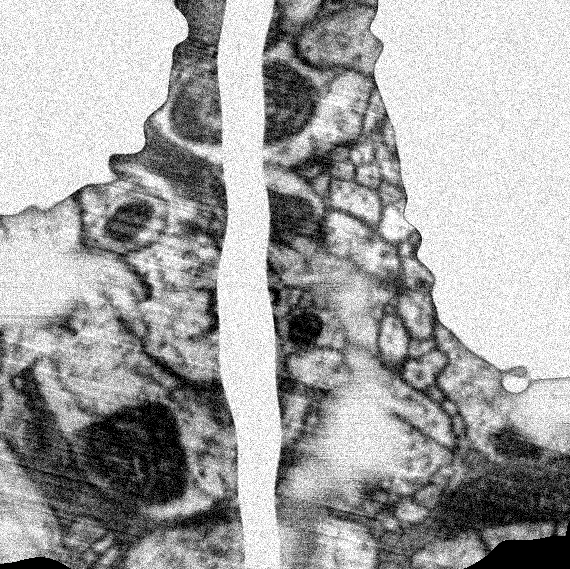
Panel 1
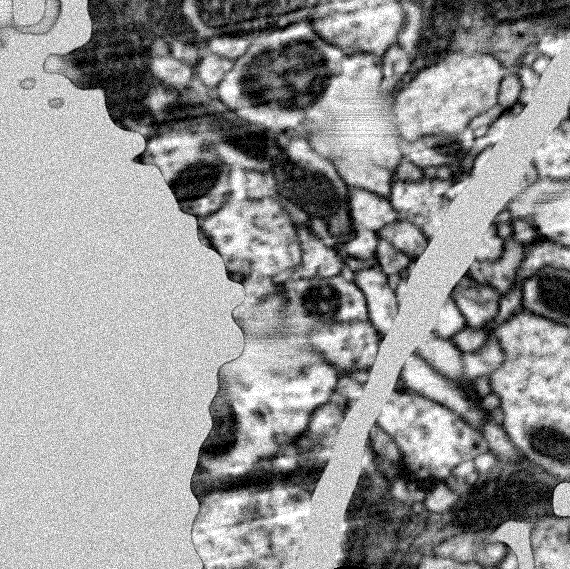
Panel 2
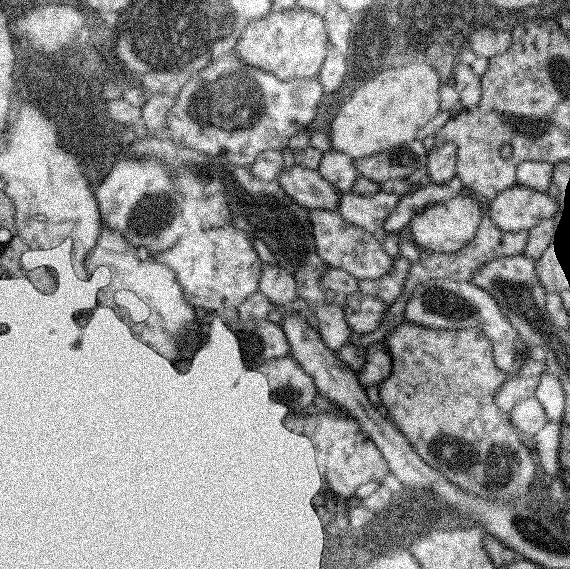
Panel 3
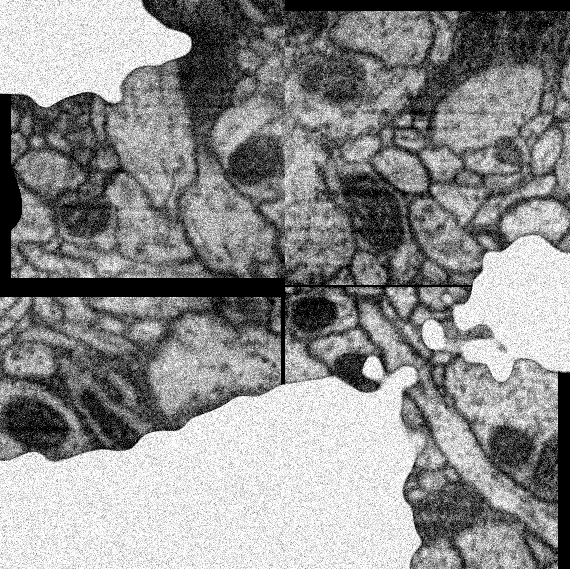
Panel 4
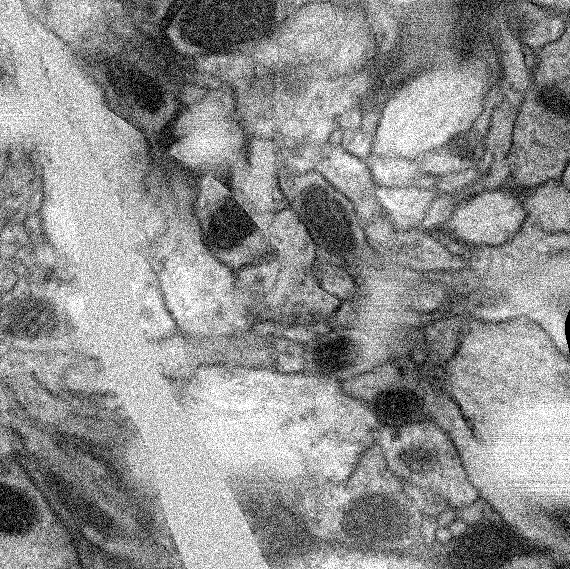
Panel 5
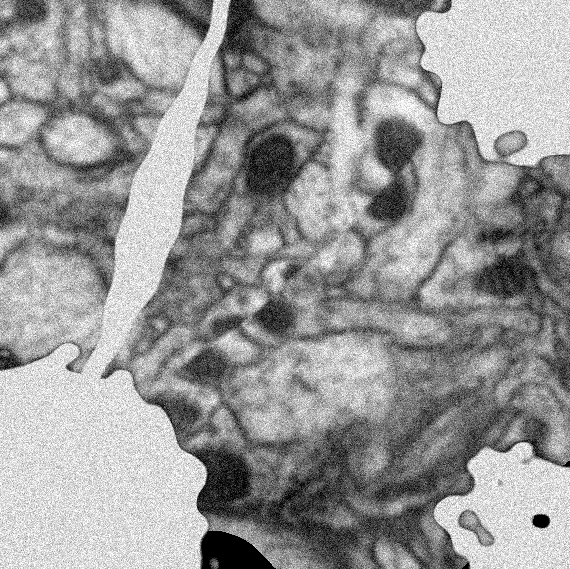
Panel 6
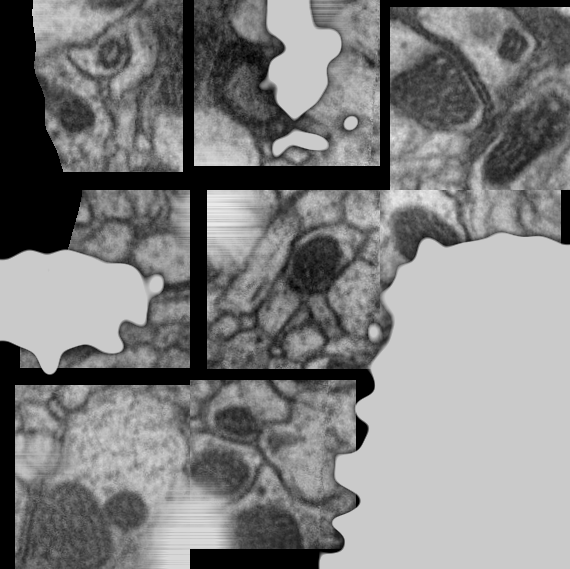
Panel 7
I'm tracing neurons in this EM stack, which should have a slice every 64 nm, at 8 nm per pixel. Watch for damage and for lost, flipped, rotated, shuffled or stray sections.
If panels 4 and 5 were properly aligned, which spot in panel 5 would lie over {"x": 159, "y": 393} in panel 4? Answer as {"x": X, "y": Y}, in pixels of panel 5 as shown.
{"x": 124, "y": 467}

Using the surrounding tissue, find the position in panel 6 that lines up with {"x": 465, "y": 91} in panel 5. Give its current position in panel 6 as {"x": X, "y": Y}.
{"x": 122, "y": 19}

